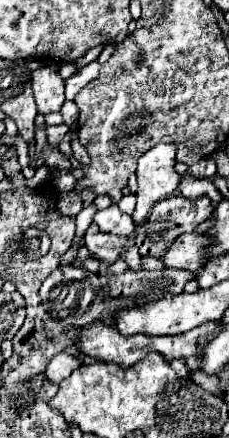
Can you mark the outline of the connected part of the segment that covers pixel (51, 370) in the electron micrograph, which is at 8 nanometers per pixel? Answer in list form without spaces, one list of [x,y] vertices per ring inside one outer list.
[[[60,352],[58,356],[54,356],[54,360],[50,360],[50,364],[46,368],[46,376],[50,382],[62,382],[64,378],[68,378],[72,374],[72,370],[76,370],[80,366],[82,366],[80,358]]]

